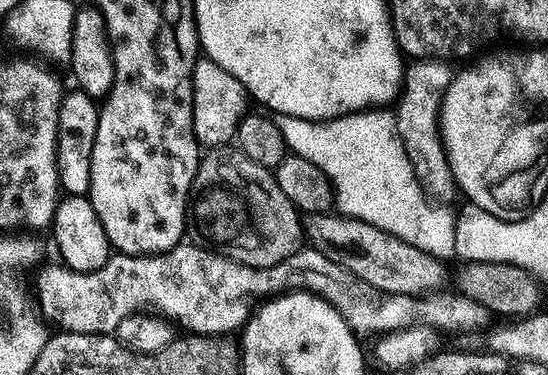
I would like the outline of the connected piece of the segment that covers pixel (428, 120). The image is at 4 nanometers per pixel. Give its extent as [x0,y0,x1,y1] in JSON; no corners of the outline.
[394,60,458,207]

